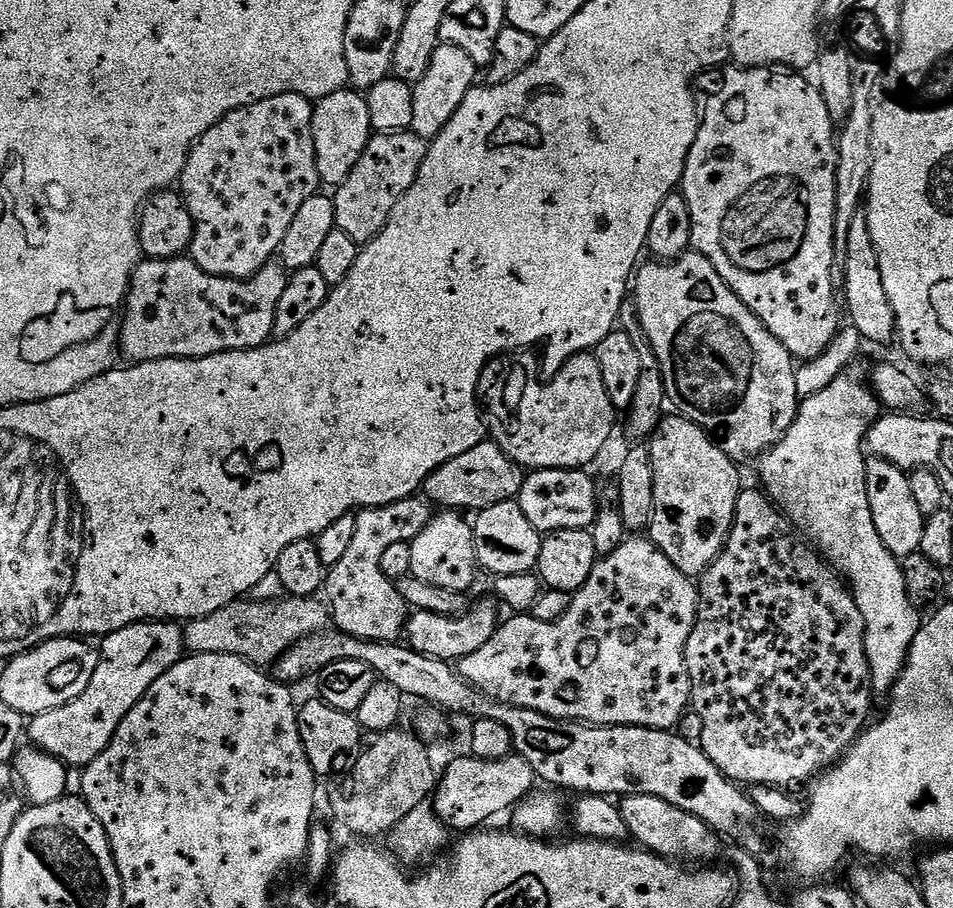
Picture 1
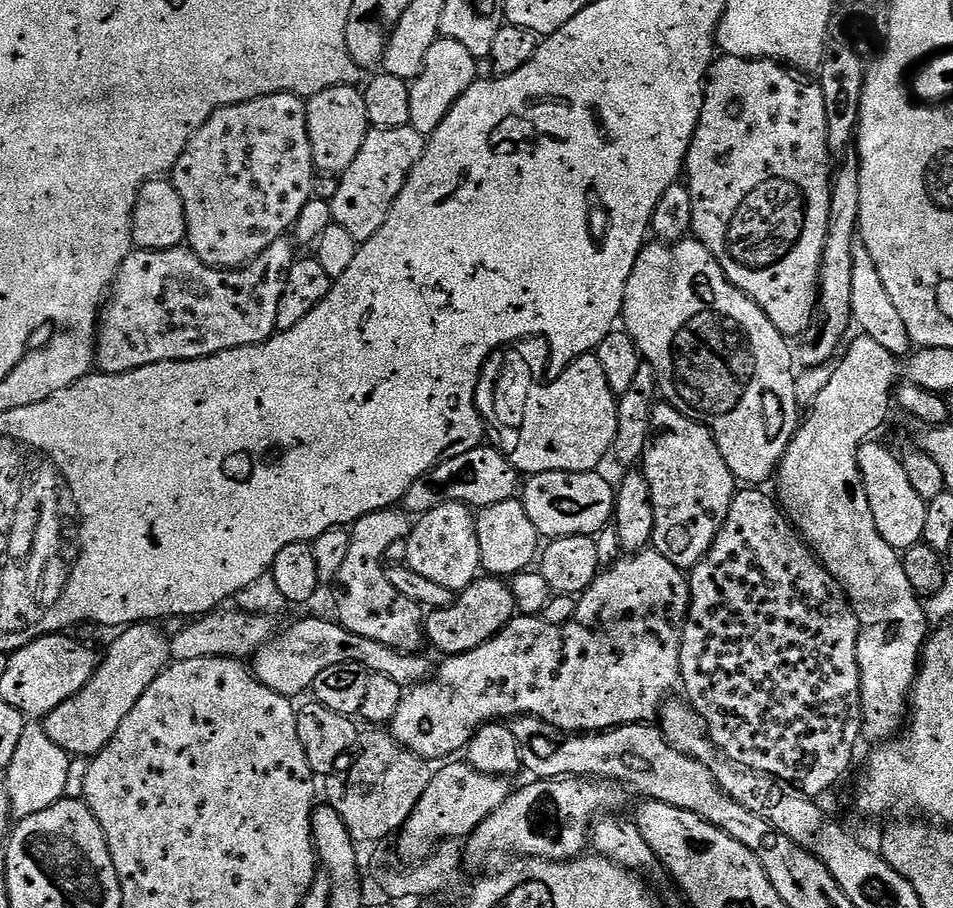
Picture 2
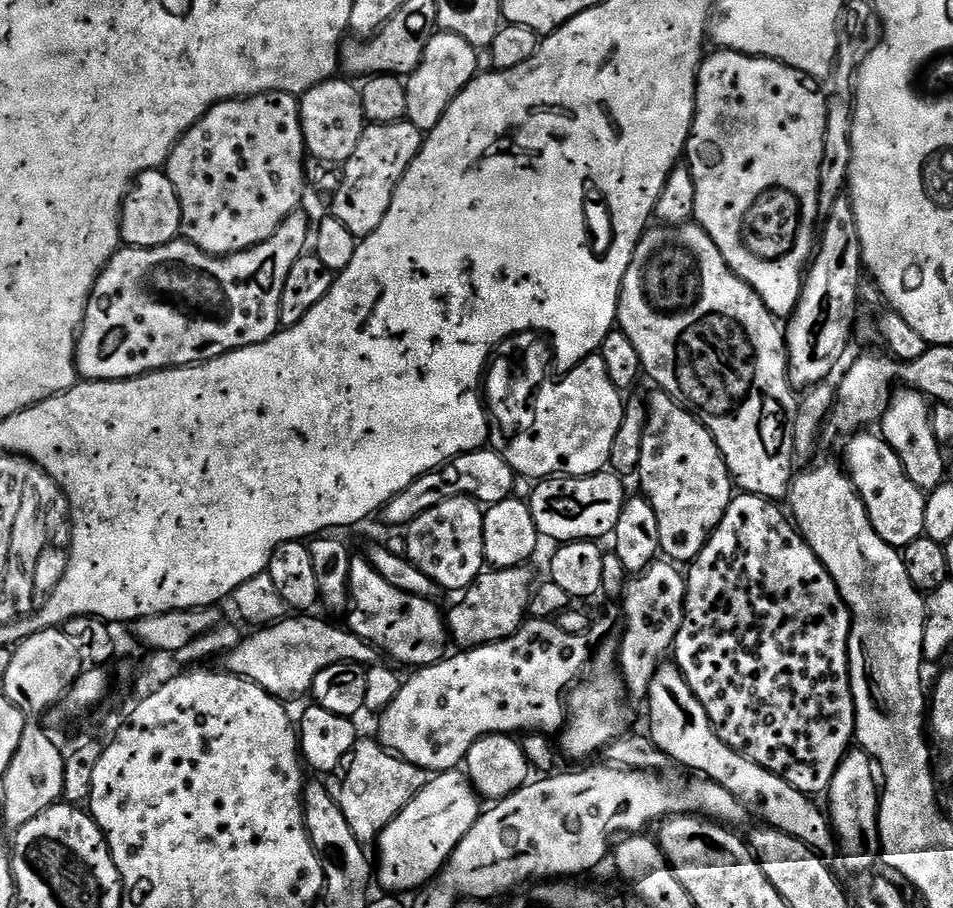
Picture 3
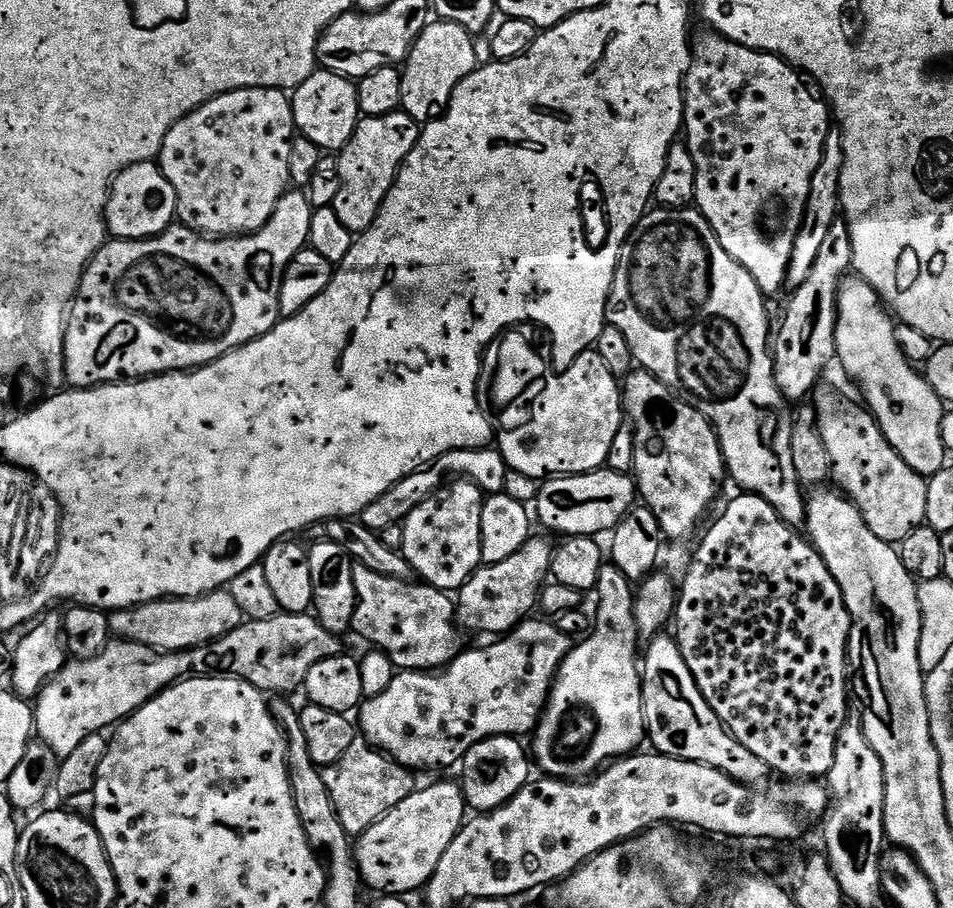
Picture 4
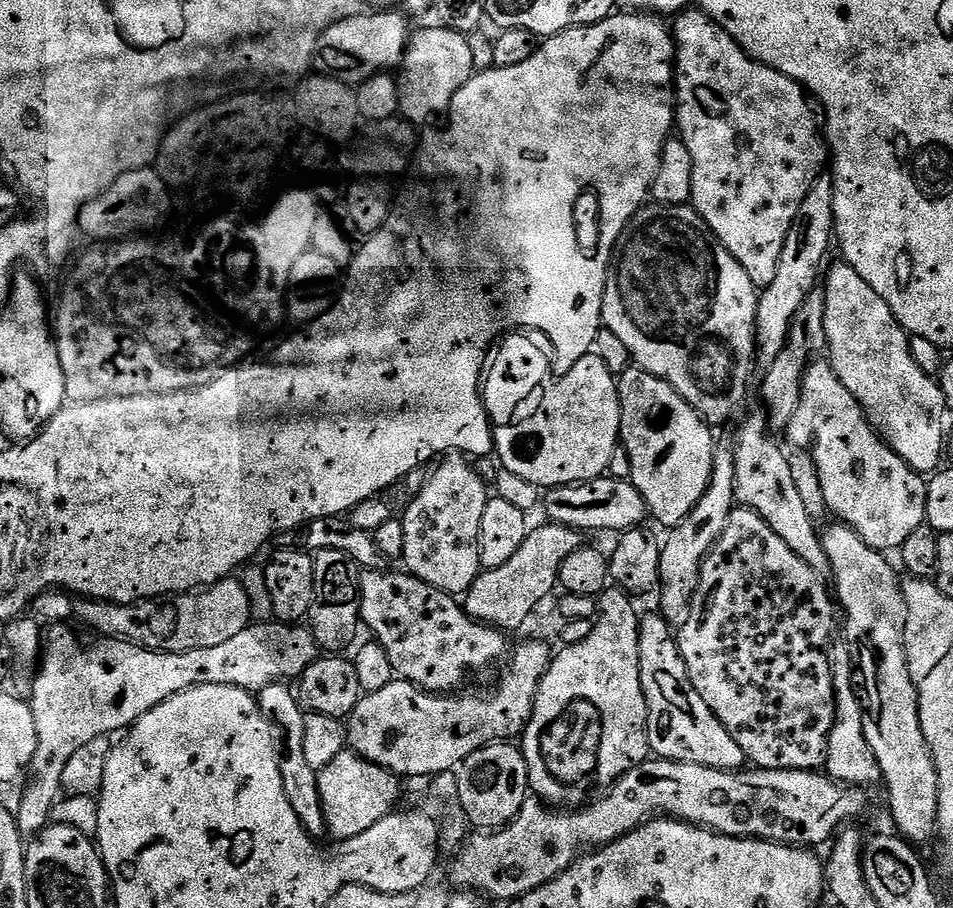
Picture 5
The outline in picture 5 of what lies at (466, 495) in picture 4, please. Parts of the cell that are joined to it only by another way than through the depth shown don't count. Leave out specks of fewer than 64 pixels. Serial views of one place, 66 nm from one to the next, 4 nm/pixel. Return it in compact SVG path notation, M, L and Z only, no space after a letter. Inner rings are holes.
M445 459L445 464L425 479L422 490L415 493L402 515L405 530L402 560L408 563L407 571L454 597L467 593L482 571L480 531L482 514L490 499L485 477L473 465L471 468L460 460L463 459Z

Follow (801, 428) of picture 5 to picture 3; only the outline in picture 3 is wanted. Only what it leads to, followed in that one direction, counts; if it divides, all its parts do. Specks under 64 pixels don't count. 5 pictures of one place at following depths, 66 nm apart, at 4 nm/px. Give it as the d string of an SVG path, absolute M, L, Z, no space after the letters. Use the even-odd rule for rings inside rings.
M861 430L847 441L844 448L843 467L846 469L856 493L866 506L866 514L884 541L897 550L924 536L926 510L925 493L906 474L898 454L885 442L883 435L872 430Z

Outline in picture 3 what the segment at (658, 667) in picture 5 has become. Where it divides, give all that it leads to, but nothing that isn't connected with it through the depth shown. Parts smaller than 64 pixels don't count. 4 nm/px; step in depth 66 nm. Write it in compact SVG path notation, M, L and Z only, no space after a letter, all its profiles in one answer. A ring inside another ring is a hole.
M663 664L655 672L655 676L651 680L651 688L648 691L646 707L648 707L648 718L650 720L649 739L652 739L655 745L663 753L667 754L669 761L678 762L686 768L696 770L698 772L695 773L714 781L714 783L722 786L723 789L729 790L733 796L742 802L751 817L762 818L763 820L761 821L765 825L778 828L780 832L788 833L798 838L817 853L824 854L828 847L833 847L834 833L825 809L821 805L819 808L818 805L810 801L813 799L807 793L800 792L796 787L790 786L780 775L774 775L772 771L758 766L754 761L746 759L738 754L737 751L734 751L729 744L722 742L718 738L705 708L698 702L697 696L690 690L689 684L676 665Z

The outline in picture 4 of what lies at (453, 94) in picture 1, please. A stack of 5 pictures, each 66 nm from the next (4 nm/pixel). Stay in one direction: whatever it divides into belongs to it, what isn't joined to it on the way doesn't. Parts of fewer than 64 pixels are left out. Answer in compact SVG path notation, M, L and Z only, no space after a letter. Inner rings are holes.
M437 19L427 24L402 65L402 111L421 126L444 115L454 90L478 67L475 45L473 33L454 22Z

